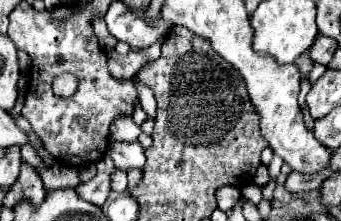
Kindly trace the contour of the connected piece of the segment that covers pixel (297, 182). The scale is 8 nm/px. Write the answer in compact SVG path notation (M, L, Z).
M293 171L285 182L285 188L291 193L300 193L302 188L305 188L305 180L317 180L318 182L322 182L325 180L325 174L309 176Z

